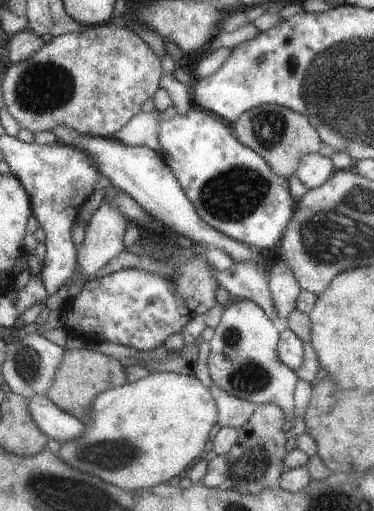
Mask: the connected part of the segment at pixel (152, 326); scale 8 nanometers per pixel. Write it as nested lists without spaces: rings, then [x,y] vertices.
[[[133,267],[85,281],[78,295],[65,301],[60,312],[62,327],[68,334],[76,337],[93,335],[101,341],[127,345],[137,351],[163,345],[163,341],[180,332],[191,317],[184,299],[176,294],[169,278]]]

